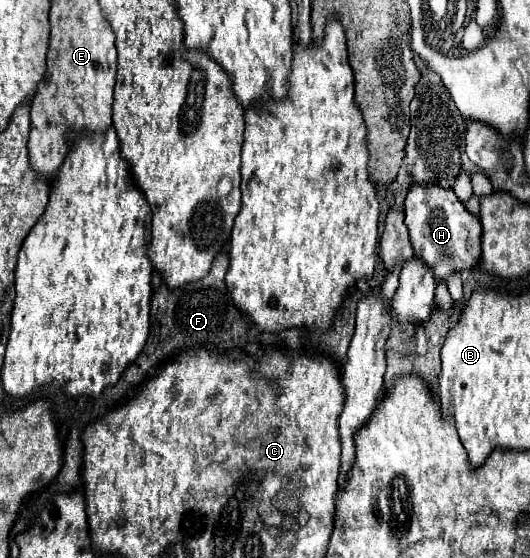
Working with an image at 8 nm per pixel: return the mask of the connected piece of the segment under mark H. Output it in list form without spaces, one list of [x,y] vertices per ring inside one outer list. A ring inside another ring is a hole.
[[[413,183],[405,197],[405,223],[409,227],[409,239],[415,249],[415,255],[421,257],[435,273],[435,279],[449,279],[453,271],[471,269],[477,265],[481,257],[481,223],[475,215],[471,215],[453,189],[443,189],[435,183]]]

